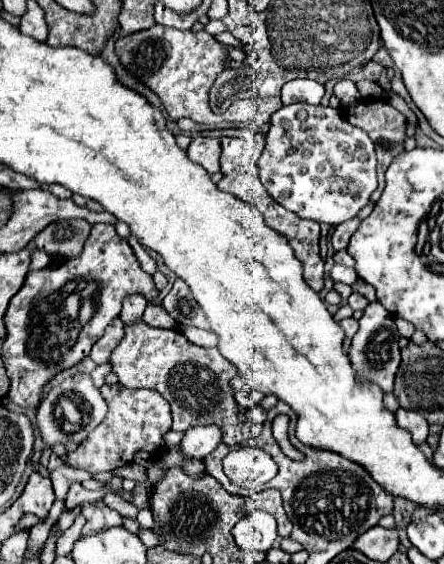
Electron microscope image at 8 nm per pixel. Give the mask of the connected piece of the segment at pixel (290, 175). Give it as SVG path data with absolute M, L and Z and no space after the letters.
M289 104L277 110L271 118L269 132L265 136L267 146L259 160L261 182L267 192L287 210L295 212L299 218L315 220L319 224L339 226L347 220L353 220L361 208L369 202L373 190L377 188L375 176L375 146L365 132L345 122L345 116L331 106L305 106Z

